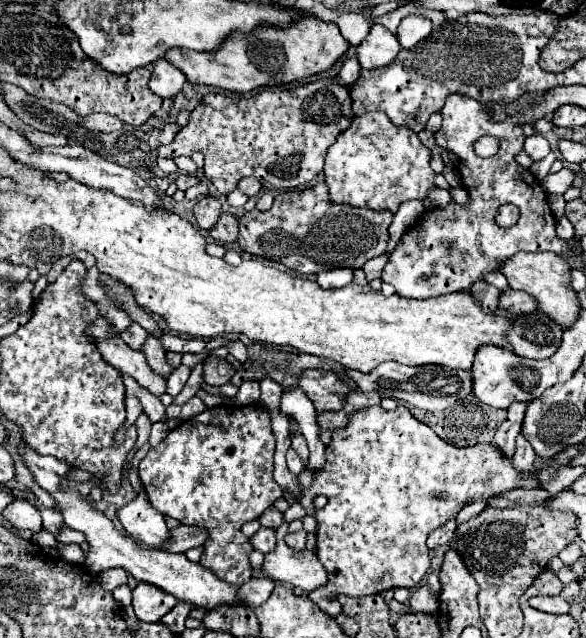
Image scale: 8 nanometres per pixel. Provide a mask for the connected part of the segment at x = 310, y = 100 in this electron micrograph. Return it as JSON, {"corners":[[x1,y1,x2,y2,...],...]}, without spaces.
{"corners":[[317,79,317,81,311,81,311,83,305,83,305,85,297,85,295,89,287,89,287,91,273,91,273,89,263,89,251,97,227,97,223,93,209,93,203,97,203,101,191,111,191,117,189,117,189,123,177,133,175,141,167,147,159,147,157,149,157,155,159,157,191,157,195,151,201,151,205,155,205,177,215,185,215,189,221,193,221,195,229,195,237,183,243,179,243,177,255,177,261,181,261,185,265,189,297,189,297,187,305,187,307,183,311,183,321,171,323,171,323,163,325,163,325,155,327,155,327,149,335,143,337,135,343,133,351,121,353,121,353,111,351,111,351,97,347,93,347,89,339,83,335,83,333,79]]}

